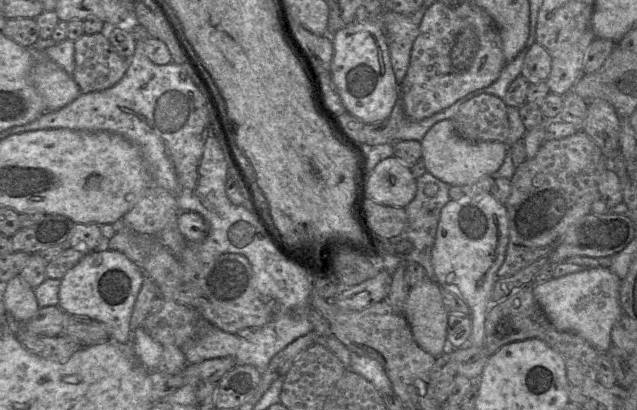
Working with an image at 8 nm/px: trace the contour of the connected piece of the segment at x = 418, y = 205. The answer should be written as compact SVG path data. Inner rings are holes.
M426 172L416 179L417 191L415 198L405 207L408 222L404 231L397 237L382 239L383 244L396 245L401 241L410 241L413 245L412 250L405 256L404 262L417 262L423 266L427 278L435 279L435 272L432 265L432 249L436 239L437 226L442 208L451 200L449 196L450 185L436 178L430 172ZM429 183L436 184L437 192L433 196L425 194L425 186Z

